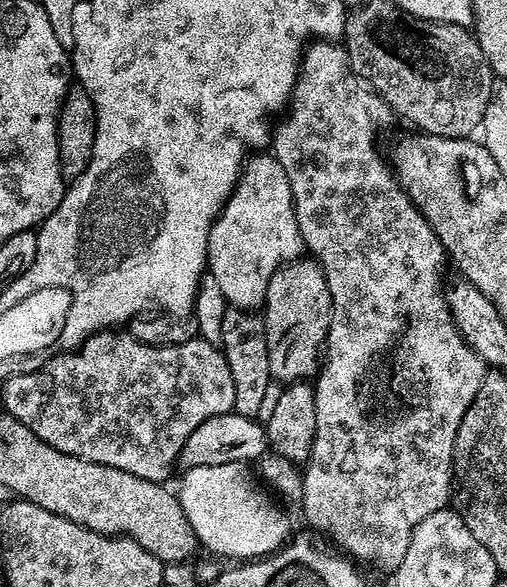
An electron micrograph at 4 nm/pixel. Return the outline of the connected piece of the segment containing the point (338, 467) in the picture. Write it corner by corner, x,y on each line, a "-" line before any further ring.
315,39
304,48
299,78
295,80
295,89
291,92
289,108
283,119
283,126
280,129
278,126
273,133
273,155
281,163
281,167
285,167
285,175
289,175
289,187
295,204
295,218
303,236
303,244
306,252
322,267
325,279
329,283
331,296
331,328
327,330
325,360
313,381
316,435
313,439
310,458
302,470
303,517
317,532
324,533
324,535
319,535
324,538
332,537
332,539
327,539
334,542
346,556
356,562
368,561
379,569
394,571
401,563
401,559
405,559
405,551
409,551
409,539
413,539
413,531
417,523
421,523
421,519
433,515
439,509
448,508
452,500
451,464
453,463
453,443
457,439
457,427
465,411
469,411
489,369
475,350
464,341
452,320
445,289
443,291
443,264
446,266
449,258
444,252
441,239
437,237
433,227
429,227
420,209
409,199
409,195
399,184
390,164
385,160
384,154
382,157
378,147
375,146
379,132
390,127
393,112
385,103
385,99
381,99
367,82
356,75
347,57
346,48
342,44
332,43
327,39

